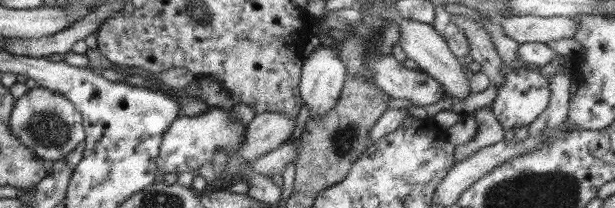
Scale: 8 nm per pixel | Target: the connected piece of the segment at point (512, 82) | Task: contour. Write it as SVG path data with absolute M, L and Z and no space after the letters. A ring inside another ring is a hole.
M535 64L529 66L515 66L509 68L509 72L505 74L505 84L497 88L497 98L491 104L491 112L495 114L497 122L507 130L515 130L519 126L531 124L533 120L537 120L537 116L547 108L549 104L549 78L539 74L539 68Z

